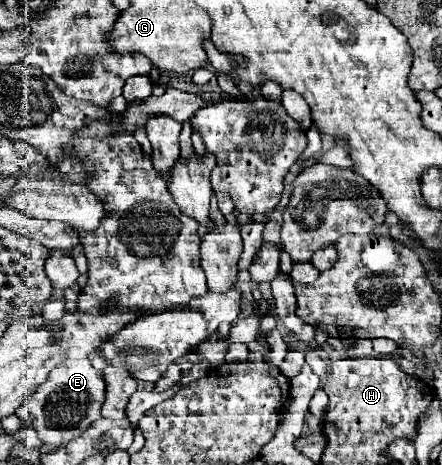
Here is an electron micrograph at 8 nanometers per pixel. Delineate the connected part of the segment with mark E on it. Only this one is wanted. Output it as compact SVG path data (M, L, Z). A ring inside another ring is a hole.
M82 359L82 361L64 361L62 365L58 365L50 373L48 381L42 383L42 387L38 387L32 399L28 399L26 407L30 411L40 441L46 447L56 449L82 435L86 427L90 427L90 423L100 417L104 399L106 399L106 383L102 379L102 373L94 369L88 359Z

